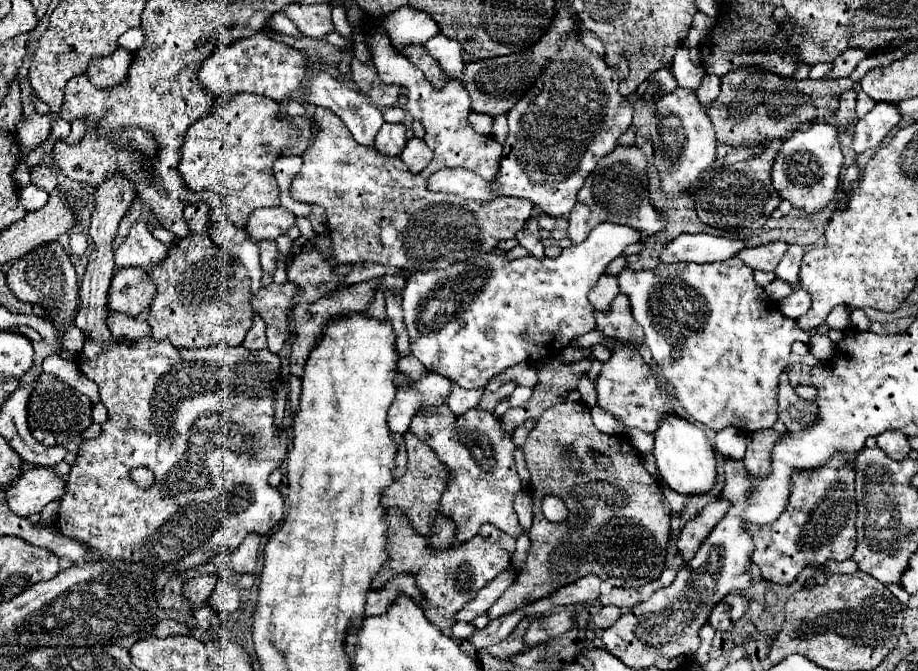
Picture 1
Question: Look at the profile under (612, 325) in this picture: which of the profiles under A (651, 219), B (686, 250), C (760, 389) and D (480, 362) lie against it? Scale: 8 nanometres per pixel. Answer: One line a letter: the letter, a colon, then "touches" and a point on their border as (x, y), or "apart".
A: apart
B: apart
C: touches (632, 314)
D: touches (595, 319)

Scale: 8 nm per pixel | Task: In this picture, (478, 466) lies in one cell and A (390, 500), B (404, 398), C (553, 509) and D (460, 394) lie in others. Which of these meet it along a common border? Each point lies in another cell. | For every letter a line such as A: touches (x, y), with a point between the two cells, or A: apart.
A: touches (447, 484)
B: touches (422, 409)
C: apart
D: touches (458, 414)

